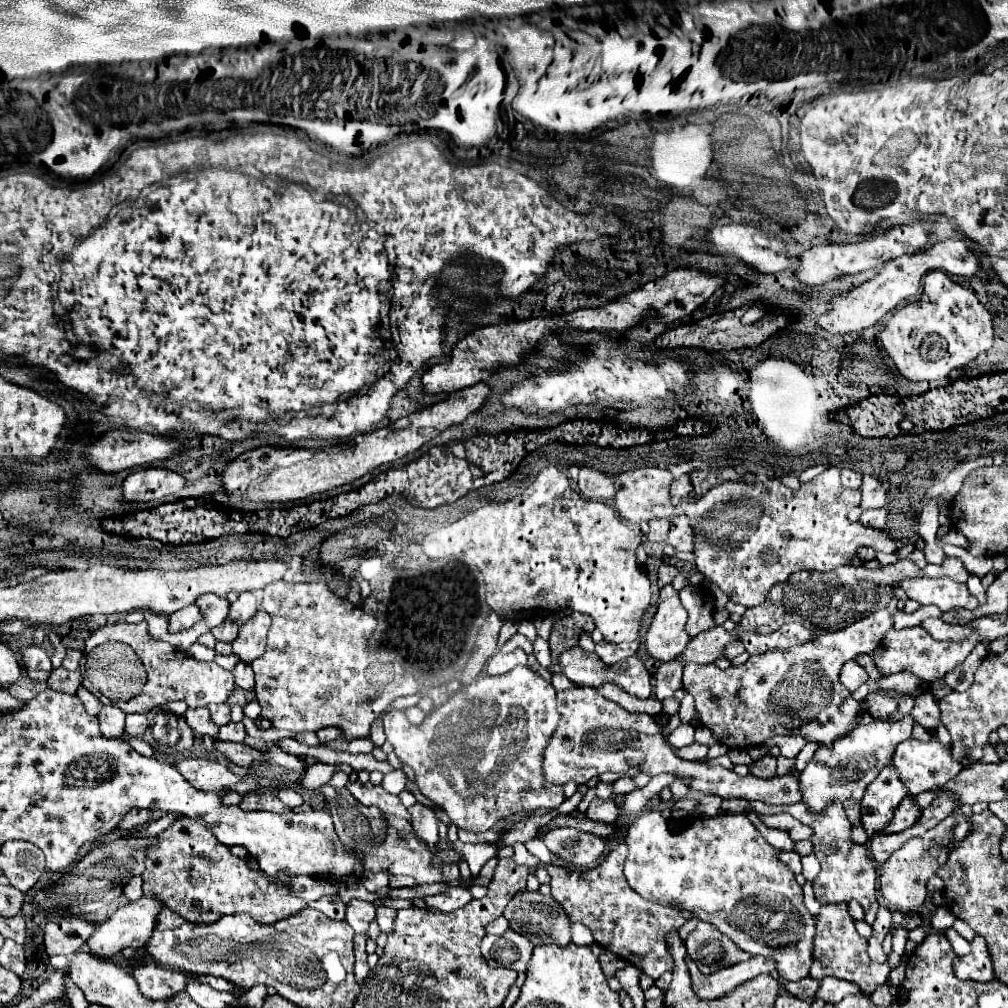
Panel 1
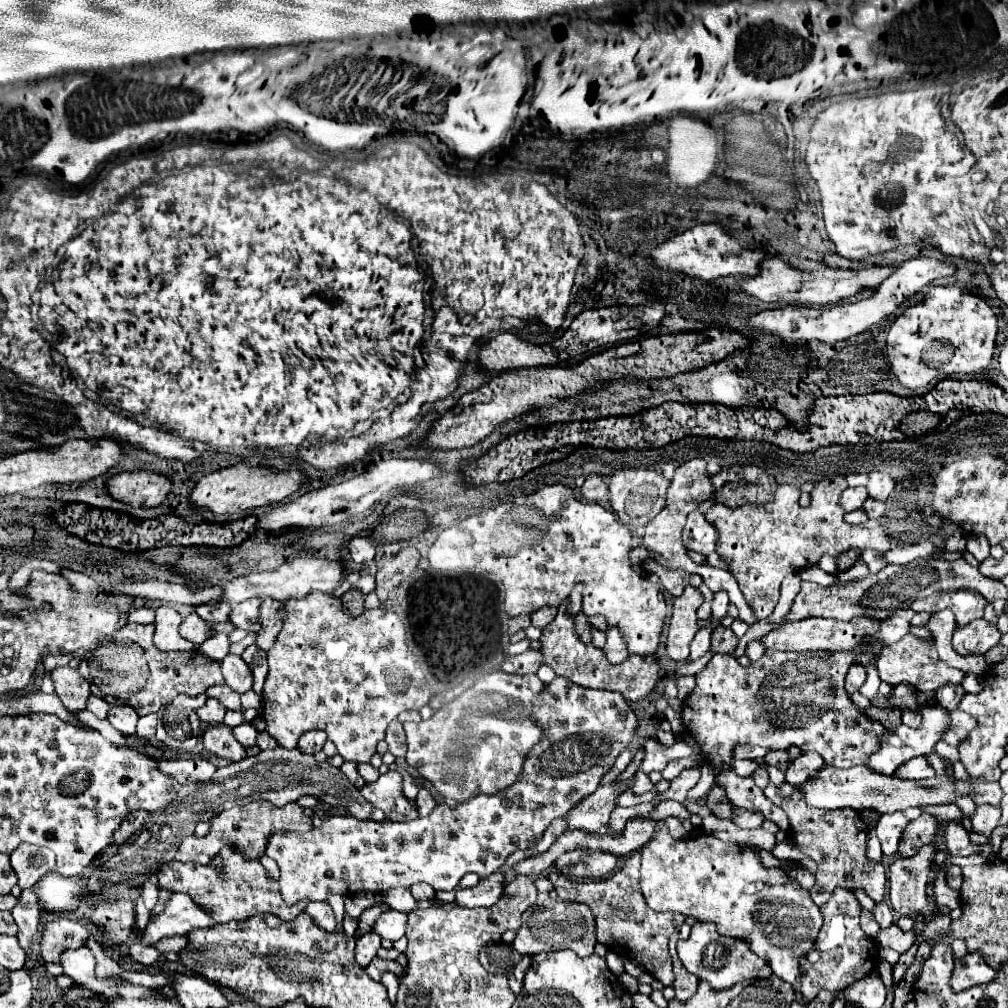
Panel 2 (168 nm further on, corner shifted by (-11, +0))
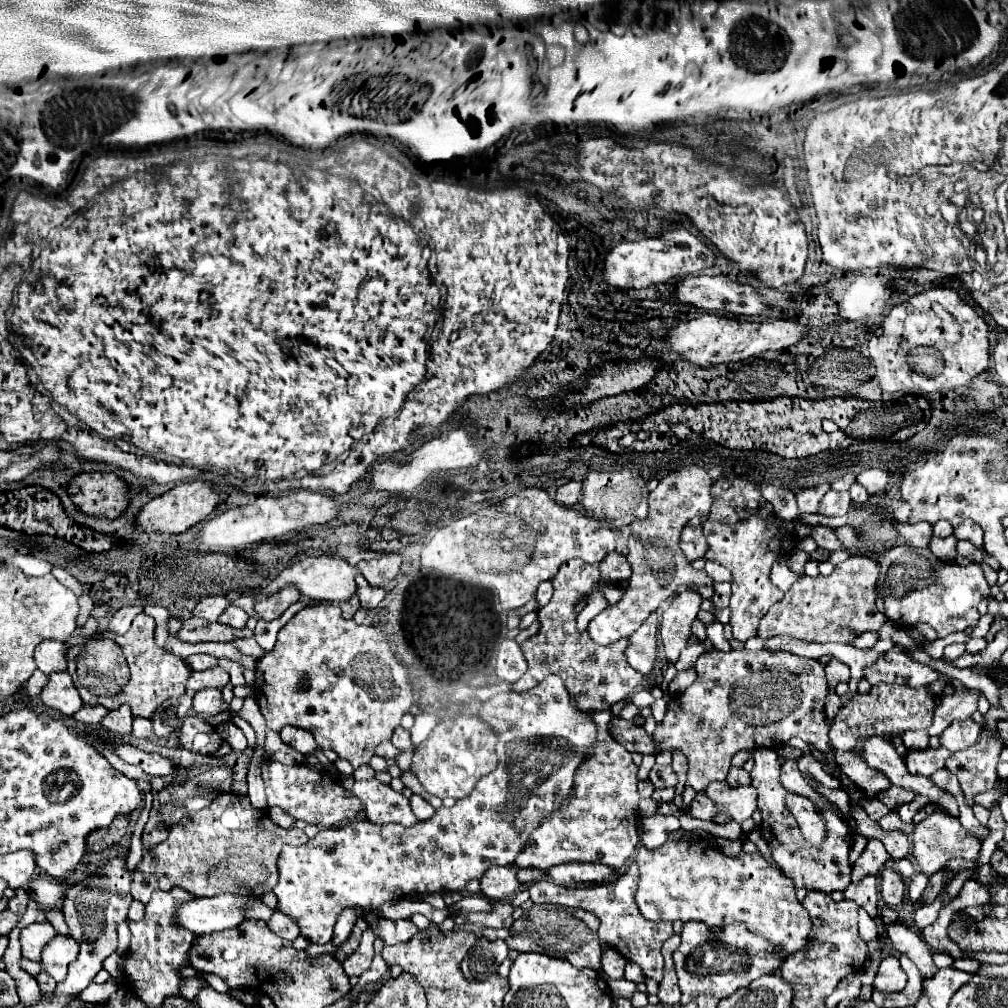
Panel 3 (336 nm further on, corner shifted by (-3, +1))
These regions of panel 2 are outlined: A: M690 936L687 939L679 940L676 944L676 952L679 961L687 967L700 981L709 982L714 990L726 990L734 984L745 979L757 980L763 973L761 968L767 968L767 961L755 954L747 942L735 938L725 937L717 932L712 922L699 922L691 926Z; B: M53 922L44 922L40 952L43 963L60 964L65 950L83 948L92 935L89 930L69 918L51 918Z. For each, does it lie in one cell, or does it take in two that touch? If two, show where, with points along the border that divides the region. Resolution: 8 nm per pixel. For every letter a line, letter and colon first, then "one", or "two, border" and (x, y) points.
A: one
B: one

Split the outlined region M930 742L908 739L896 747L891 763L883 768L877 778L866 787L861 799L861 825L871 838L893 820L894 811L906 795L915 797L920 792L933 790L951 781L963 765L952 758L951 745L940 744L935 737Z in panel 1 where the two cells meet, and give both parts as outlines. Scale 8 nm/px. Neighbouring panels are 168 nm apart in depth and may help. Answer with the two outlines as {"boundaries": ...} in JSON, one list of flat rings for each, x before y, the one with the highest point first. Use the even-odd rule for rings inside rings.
{"boundaries":[[[935,737,931,739,930,742,915,739,904,740,898,744,896,753,892,757,891,763,900,772,901,782,904,782,911,797,915,797,926,790,933,790,936,786,946,784,946,782,955,778,956,774,960,773,963,768,961,762,952,758,951,745,944,746]],[[888,763,866,787,861,799,861,825,870,838,893,820,894,811,906,795,909,793,900,772]]]}

